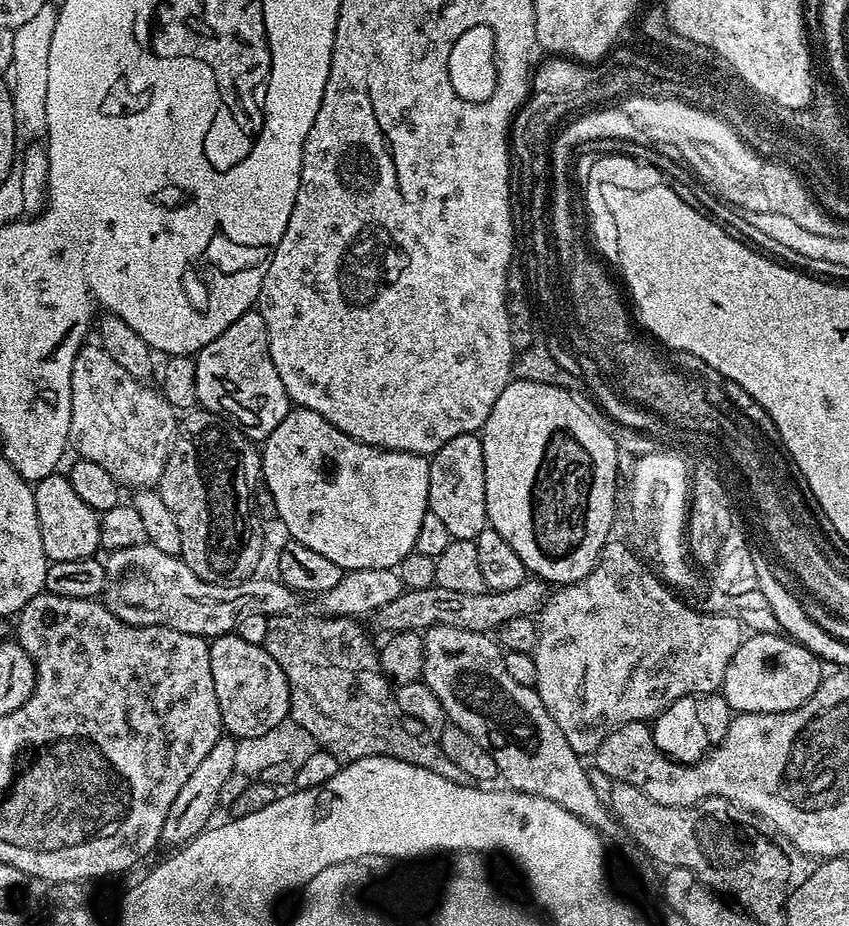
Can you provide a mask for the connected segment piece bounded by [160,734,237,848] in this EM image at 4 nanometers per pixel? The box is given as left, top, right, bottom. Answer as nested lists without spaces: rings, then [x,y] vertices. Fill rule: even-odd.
[[[227,734],[221,735],[213,750],[206,754],[201,765],[190,774],[189,781],[182,786],[163,822],[161,843],[169,848],[184,847],[200,832],[211,825],[214,812],[219,809],[222,785],[235,772],[237,740]]]

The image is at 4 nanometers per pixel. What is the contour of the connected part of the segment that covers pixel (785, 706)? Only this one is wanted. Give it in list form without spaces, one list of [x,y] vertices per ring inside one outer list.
[[[757,632],[741,639],[734,658],[730,658],[730,666],[726,666],[724,700],[736,714],[794,710],[818,690],[822,679],[820,668],[821,660],[797,640],[774,632]]]

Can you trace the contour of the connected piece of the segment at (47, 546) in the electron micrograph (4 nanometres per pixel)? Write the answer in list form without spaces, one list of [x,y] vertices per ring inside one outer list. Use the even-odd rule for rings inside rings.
[[[53,474],[37,479],[34,484],[34,502],[38,510],[38,526],[42,530],[42,546],[49,561],[70,562],[74,558],[96,556],[100,548],[100,518],[82,498],[74,486],[70,486],[67,475]]]

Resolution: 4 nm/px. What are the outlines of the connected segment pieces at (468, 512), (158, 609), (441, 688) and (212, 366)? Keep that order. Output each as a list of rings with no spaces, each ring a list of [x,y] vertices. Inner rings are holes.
[[[475,432],[470,434],[458,434],[458,438],[450,438],[446,446],[442,446],[433,452],[429,462],[430,490],[428,491],[428,511],[438,514],[438,518],[446,530],[450,530],[454,540],[475,540],[478,534],[482,534],[484,528],[489,527],[488,511],[486,510],[486,466],[482,454],[482,442]]]
[[[149,543],[107,553],[103,565],[108,585],[104,587],[102,602],[110,610],[110,614],[122,618],[122,622],[130,626],[166,626],[170,630],[182,630],[182,634],[215,638],[229,635],[246,614],[262,614],[269,618],[289,615],[298,600],[297,593],[276,578],[253,578],[241,580],[239,584],[207,584],[179,556],[166,554],[163,550],[158,550],[158,546]]]
[[[434,626],[427,629],[423,637],[426,654],[422,677],[424,683],[430,686],[430,690],[434,690],[438,702],[442,702],[445,717],[451,723],[462,726],[462,730],[471,734],[494,757],[494,762],[498,762],[503,783],[513,792],[525,792],[550,802],[558,802],[562,810],[570,810],[570,814],[579,818],[581,824],[587,824],[601,834],[617,831],[618,825],[607,803],[601,793],[600,796],[596,793],[584,769],[585,761],[576,753],[574,746],[566,742],[566,734],[562,734],[558,722],[554,722],[546,706],[542,706],[542,698],[535,688],[514,682],[514,677],[506,670],[505,649],[491,635],[458,630],[454,626]]]
[[[253,310],[242,314],[238,322],[230,322],[210,346],[197,352],[196,377],[198,378],[198,404],[205,412],[214,412],[223,416],[228,423],[239,428],[243,436],[253,442],[263,442],[266,437],[286,418],[290,410],[290,401],[286,394],[286,386],[282,386],[282,378],[278,378],[278,370],[274,370],[274,358],[270,358],[270,338],[266,334],[266,322],[262,322],[262,314]]]

